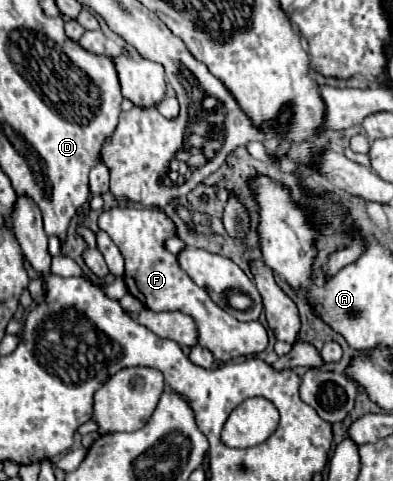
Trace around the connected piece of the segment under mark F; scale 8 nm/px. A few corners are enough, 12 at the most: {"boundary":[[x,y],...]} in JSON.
{"boundary":[[154,209],[98,219],[126,259],[128,291],[182,311],[228,363],[268,345],[260,321],[220,309],[164,249],[174,223]]}

